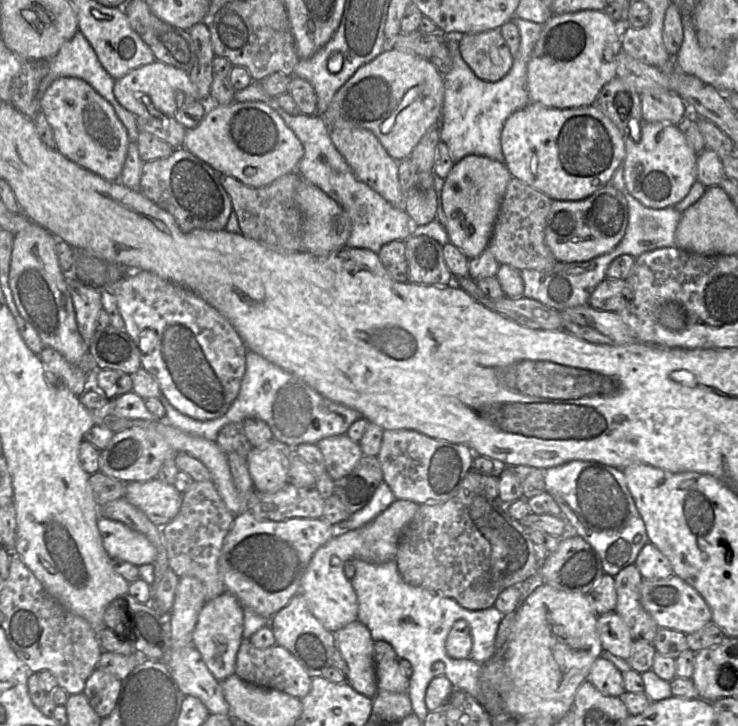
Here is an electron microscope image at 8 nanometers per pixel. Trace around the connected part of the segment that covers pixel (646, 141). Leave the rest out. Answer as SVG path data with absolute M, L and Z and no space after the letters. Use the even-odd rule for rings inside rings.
M643 122L639 141L625 138L624 183L629 193L643 205L662 209L674 206L697 180L698 154L688 144L678 125Z

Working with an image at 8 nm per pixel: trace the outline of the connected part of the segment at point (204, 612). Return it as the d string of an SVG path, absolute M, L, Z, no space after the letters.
M228 591L206 601L199 613L193 632L193 646L198 650L207 668L218 681L223 681L235 674L236 656L243 640L243 629L243 608L238 599Z

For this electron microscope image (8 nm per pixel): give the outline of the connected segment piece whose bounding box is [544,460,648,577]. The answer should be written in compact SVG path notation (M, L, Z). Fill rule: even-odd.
M573 460L545 469L544 478L545 492L553 497L561 509L568 525L568 533L576 534L593 548L601 560L605 574L615 577L622 569L635 563L639 552L648 542L648 536L622 469L594 461Z

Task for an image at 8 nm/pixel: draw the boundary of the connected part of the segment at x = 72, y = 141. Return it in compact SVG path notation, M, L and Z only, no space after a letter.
M75 77L54 80L40 101L40 113L51 126L61 155L107 181L119 181L129 145L127 131L112 105L88 83Z

